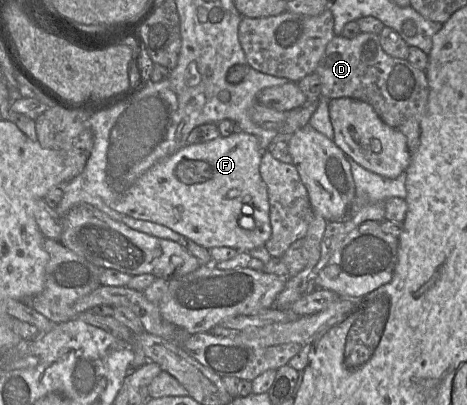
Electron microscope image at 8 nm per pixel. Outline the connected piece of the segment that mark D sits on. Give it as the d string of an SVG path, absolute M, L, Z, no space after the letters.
M361 32L352 39L335 35L327 44L314 73L320 79L321 98L349 97L367 102L384 123L406 136L411 154L416 151L420 143L421 121L427 111L427 77L407 59L388 55L382 49L379 35Z

